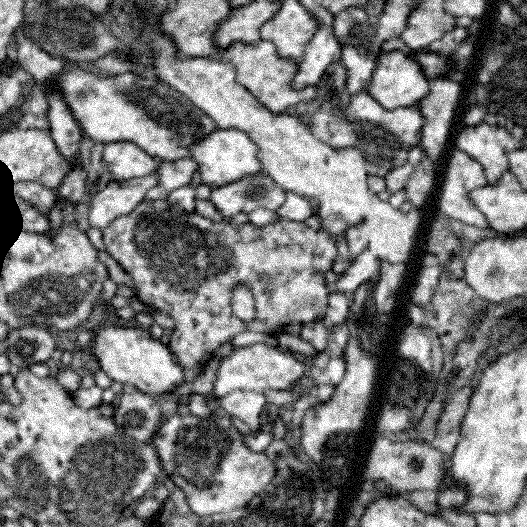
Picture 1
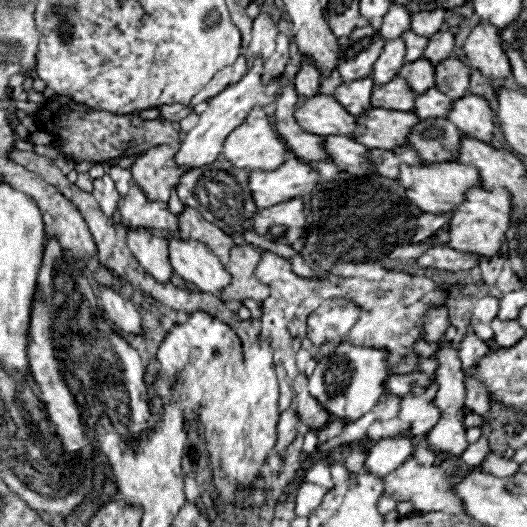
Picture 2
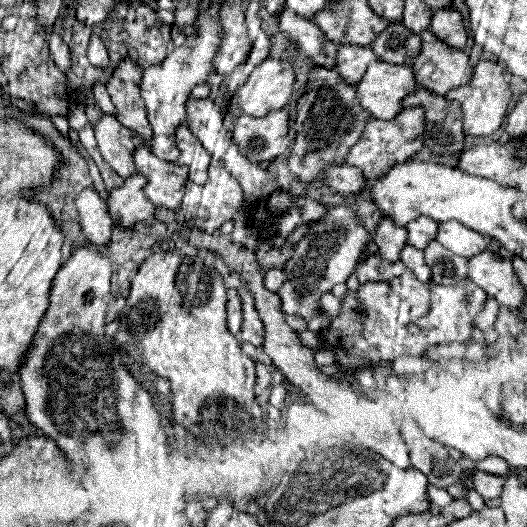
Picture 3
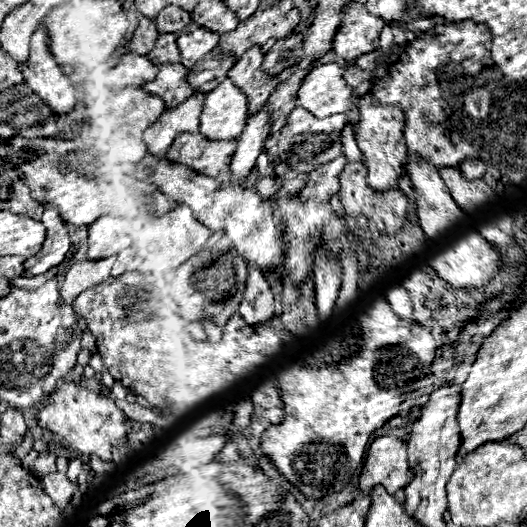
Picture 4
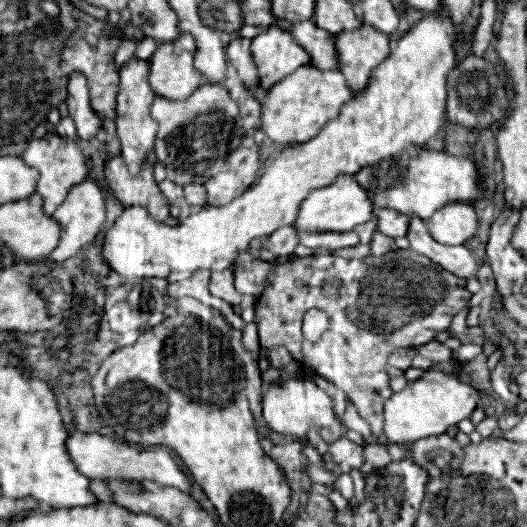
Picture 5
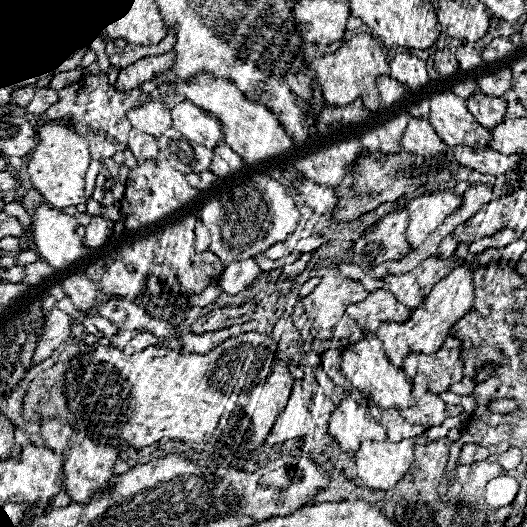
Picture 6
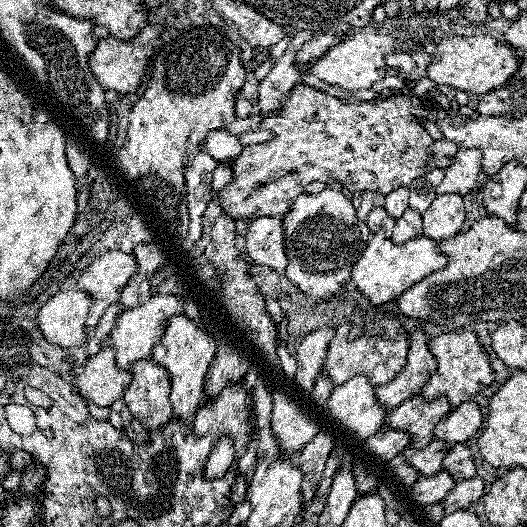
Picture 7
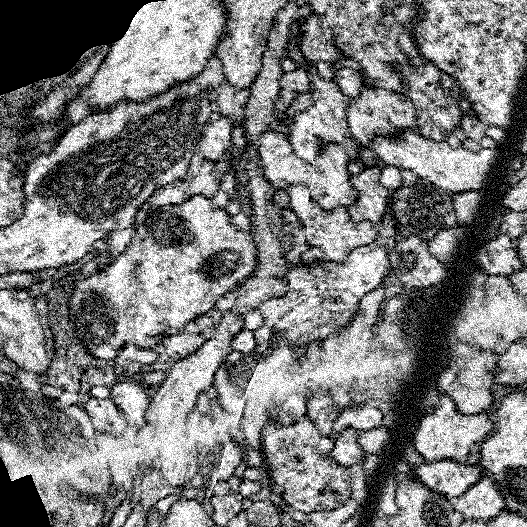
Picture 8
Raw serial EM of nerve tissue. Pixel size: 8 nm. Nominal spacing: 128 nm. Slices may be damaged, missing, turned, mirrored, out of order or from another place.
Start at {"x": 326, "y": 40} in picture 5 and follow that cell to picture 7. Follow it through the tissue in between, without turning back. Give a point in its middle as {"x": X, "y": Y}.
{"x": 406, "y": 383}

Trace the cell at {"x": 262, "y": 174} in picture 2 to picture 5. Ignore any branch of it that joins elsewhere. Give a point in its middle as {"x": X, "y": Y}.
{"x": 172, "y": 73}

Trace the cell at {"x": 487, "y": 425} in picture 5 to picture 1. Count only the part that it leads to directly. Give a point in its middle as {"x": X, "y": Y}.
{"x": 84, "y": 399}

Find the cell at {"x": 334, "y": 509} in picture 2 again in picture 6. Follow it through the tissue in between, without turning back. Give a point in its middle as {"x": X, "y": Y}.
{"x": 56, "y": 328}

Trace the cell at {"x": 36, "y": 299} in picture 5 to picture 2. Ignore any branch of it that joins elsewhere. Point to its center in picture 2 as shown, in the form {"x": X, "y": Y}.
{"x": 152, "y": 254}

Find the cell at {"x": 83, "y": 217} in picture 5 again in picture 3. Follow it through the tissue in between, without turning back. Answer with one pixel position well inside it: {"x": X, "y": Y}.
{"x": 164, "y": 97}

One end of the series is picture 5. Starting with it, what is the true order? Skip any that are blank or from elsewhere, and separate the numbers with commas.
5, 1, 4, 7, 6, 3, 8, 2

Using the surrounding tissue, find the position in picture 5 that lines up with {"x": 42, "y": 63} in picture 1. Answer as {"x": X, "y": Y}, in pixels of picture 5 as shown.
{"x": 526, "y": 136}

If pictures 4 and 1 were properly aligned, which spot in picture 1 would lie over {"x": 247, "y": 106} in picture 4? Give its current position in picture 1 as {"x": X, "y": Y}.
{"x": 302, "y": 37}

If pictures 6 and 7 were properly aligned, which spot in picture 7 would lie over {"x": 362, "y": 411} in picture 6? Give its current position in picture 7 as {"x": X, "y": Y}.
{"x": 136, "y": 299}

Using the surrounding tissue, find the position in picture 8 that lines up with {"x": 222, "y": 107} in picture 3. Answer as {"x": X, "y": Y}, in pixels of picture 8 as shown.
{"x": 423, "y": 209}

